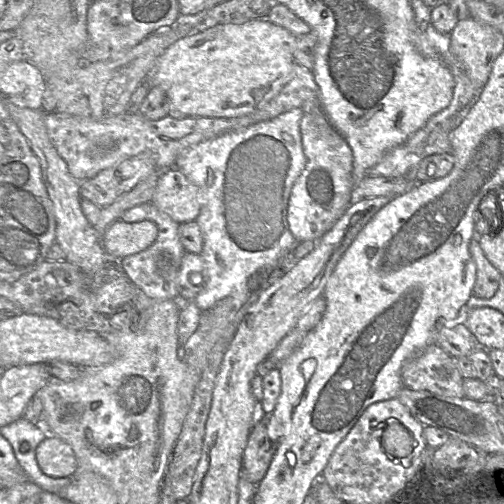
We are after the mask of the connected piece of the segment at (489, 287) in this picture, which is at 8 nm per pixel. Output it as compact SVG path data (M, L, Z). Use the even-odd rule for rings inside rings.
M478 236L471 239L469 250L476 265L476 281L473 294L480 298L491 298L498 289L502 274L484 255Z

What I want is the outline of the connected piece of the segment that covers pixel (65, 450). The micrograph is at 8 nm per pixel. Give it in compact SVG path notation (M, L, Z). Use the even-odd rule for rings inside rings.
M47 435L38 445L36 459L42 472L53 478L70 477L77 470L78 461L72 447L54 435Z

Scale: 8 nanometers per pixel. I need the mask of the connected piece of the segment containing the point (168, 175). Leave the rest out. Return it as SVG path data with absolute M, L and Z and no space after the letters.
M177 168L160 174L151 202L178 224L195 221L200 213L196 186Z

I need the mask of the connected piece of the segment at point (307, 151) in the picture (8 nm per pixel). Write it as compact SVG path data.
M321 98L305 101L300 122L306 165L295 181L288 202L288 226L297 241L321 239L353 201L352 150L321 107Z

